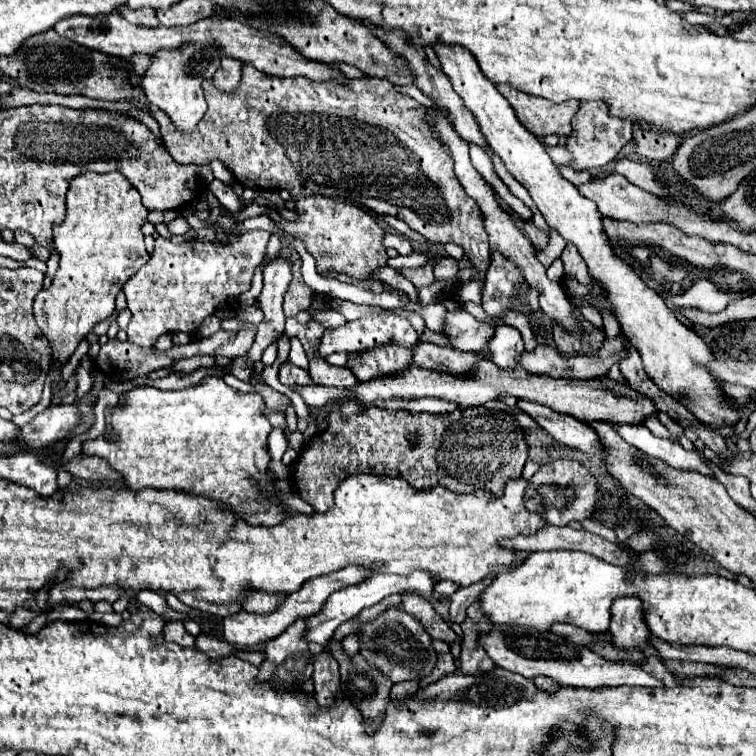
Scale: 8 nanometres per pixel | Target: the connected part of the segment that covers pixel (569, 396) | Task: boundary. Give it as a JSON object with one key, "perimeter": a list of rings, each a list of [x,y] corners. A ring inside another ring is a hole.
{"perimeter":[[[477,362],[477,370],[471,372],[473,378],[463,378],[463,376],[451,376],[451,374],[441,374],[435,370],[425,370],[419,366],[409,366],[403,374],[391,376],[387,380],[373,380],[369,384],[359,384],[355,392],[361,396],[359,404],[369,404],[373,400],[391,400],[395,396],[401,396],[405,400],[421,398],[421,396],[433,396],[441,400],[451,400],[461,404],[463,408],[479,406],[489,400],[497,400],[497,394],[507,392],[515,398],[523,398],[529,402],[545,404],[557,412],[575,416],[579,420],[605,420],[611,424],[633,424],[633,426],[643,426],[645,418],[659,412],[659,408],[633,392],[631,388],[613,382],[609,378],[593,378],[593,380],[571,380],[571,378],[549,378],[549,376],[539,376],[539,374],[529,374],[521,366],[517,370],[503,370],[497,368],[493,362]]]}

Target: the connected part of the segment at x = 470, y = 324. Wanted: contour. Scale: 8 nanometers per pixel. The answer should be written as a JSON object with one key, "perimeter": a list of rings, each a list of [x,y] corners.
{"perimeter":[[[447,312],[443,330],[439,332],[449,338],[449,346],[459,352],[479,352],[493,336],[493,326],[477,322],[469,312]]]}

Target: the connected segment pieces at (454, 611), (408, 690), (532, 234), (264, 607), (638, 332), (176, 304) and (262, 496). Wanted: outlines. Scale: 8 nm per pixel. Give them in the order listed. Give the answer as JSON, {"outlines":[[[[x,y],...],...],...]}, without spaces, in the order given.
{"outlines":[[[[489,574],[489,578],[485,578],[485,582],[477,582],[473,586],[465,586],[465,588],[459,588],[453,596],[451,596],[451,604],[449,604],[449,626],[453,624],[461,624],[465,620],[465,612],[467,608],[477,600],[477,594],[481,594],[481,590],[485,590],[485,586],[489,586],[489,582],[497,578],[497,574]]],[[[417,678],[417,682],[411,682],[411,684],[407,684],[407,682],[397,682],[397,684],[393,686],[391,698],[403,698],[403,696],[413,694],[413,692],[419,688],[419,680],[421,680],[421,678]]],[[[527,220],[527,222],[523,224],[523,232],[529,236],[529,240],[533,242],[533,246],[537,246],[537,250],[543,250],[543,248],[547,246],[547,242],[549,242],[547,232],[541,230],[541,228],[537,228],[537,226],[533,224],[533,220]]],[[[251,590],[241,608],[253,614],[271,614],[277,610],[277,606],[281,606],[281,602],[285,602],[283,594],[265,594],[261,590]]],[[[435,46],[435,52],[441,62],[441,70],[449,76],[453,90],[463,98],[465,106],[473,112],[491,150],[505,162],[515,180],[519,180],[529,190],[547,224],[557,228],[557,232],[567,242],[573,242],[577,246],[579,254],[589,266],[589,274],[597,278],[599,286],[607,290],[621,330],[625,332],[633,348],[637,348],[649,378],[665,392],[673,390],[685,394],[683,404],[701,422],[717,428],[737,424],[743,418],[743,412],[733,410],[727,404],[719,390],[719,380],[705,368],[707,362],[713,360],[709,346],[701,336],[681,324],[675,318],[673,310],[665,304],[665,300],[655,290],[645,286],[645,282],[641,282],[641,278],[613,254],[611,244],[605,238],[597,206],[589,198],[583,198],[583,194],[559,174],[541,140],[523,128],[509,102],[497,92],[495,84],[481,74],[475,56],[469,50],[465,50],[463,46]]],[[[251,230],[229,244],[199,240],[175,244],[157,236],[149,262],[123,286],[127,308],[133,314],[127,340],[137,346],[153,346],[165,332],[195,332],[207,316],[227,304],[229,296],[239,296],[251,288],[253,272],[265,258],[269,236],[265,230]]],[[[205,376],[197,386],[185,390],[157,390],[151,386],[139,386],[121,398],[121,408],[113,412],[113,436],[99,436],[97,440],[87,440],[83,444],[83,454],[99,456],[111,464],[117,472],[125,476],[125,482],[131,490],[143,488],[169,488],[169,490],[185,490],[189,494],[205,496],[209,500],[223,502],[233,512],[241,514],[247,524],[261,522],[263,526],[275,526],[285,520],[285,508],[281,502],[263,504],[273,496],[277,498],[277,490],[273,486],[275,476],[269,472],[269,448],[267,436],[271,432],[271,424],[263,412],[265,402],[257,392],[239,392],[223,382],[217,376]]]]}

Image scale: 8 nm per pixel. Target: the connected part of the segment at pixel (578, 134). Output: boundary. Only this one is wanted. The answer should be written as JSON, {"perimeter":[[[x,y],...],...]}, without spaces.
{"perimeter":[[[581,102],[575,118],[573,118],[573,132],[565,138],[565,150],[571,154],[571,164],[575,172],[603,168],[613,162],[619,150],[631,140],[633,124],[629,120],[609,116],[609,108],[603,102]]]}

